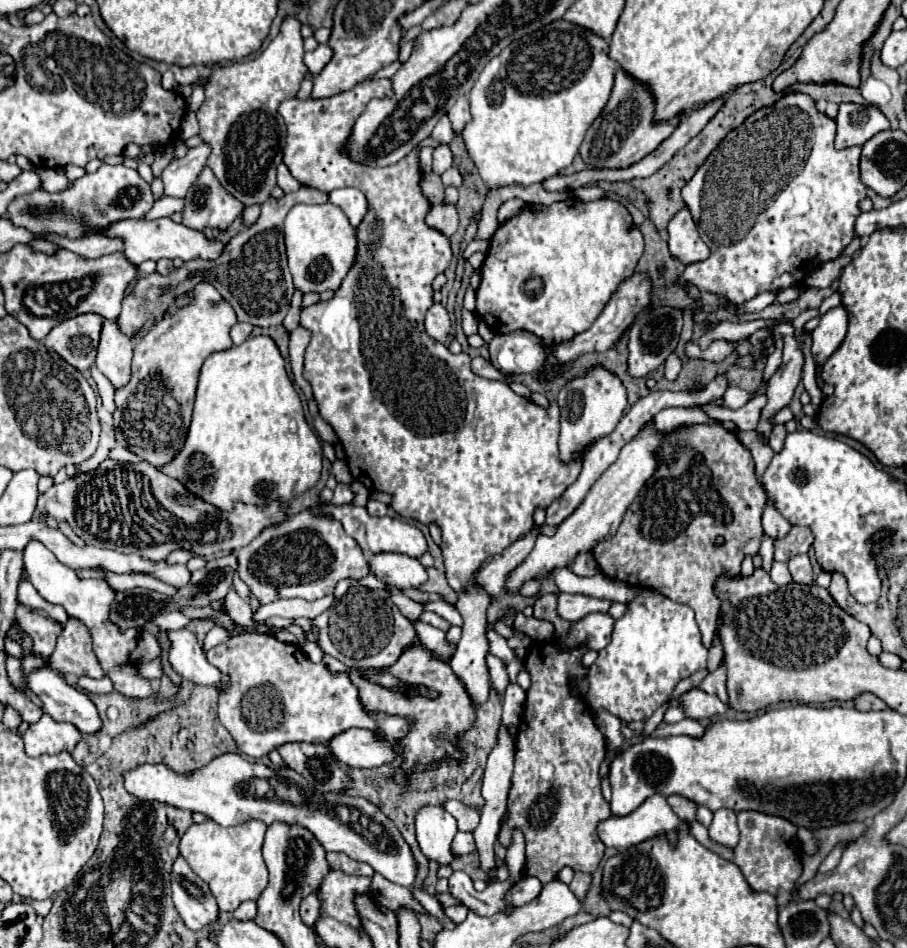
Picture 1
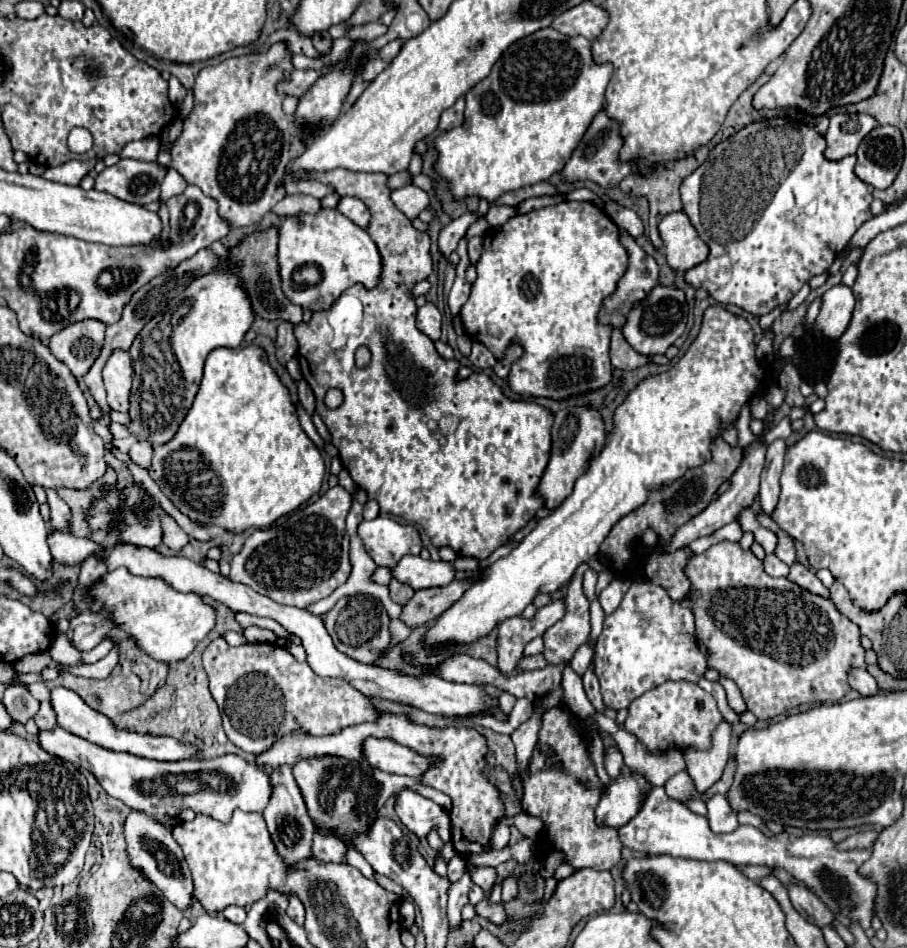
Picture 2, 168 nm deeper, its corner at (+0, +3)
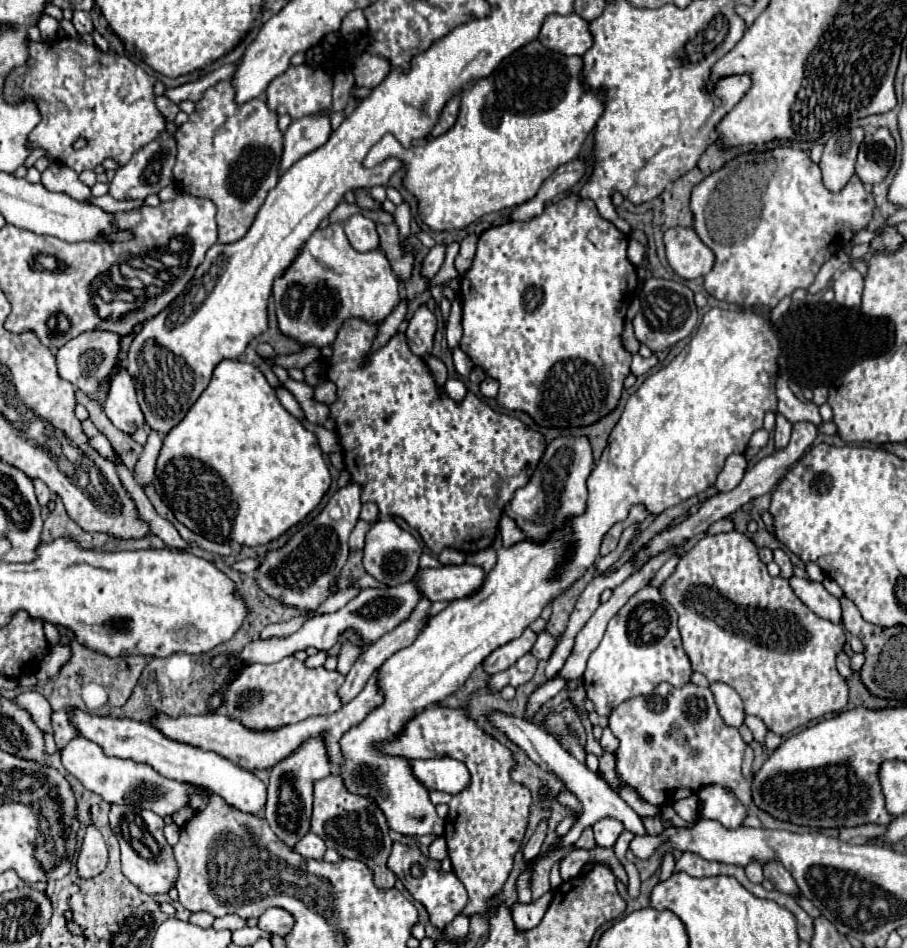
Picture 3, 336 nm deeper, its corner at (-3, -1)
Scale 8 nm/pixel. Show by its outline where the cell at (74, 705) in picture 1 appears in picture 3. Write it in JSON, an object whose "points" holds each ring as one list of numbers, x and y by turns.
{"points":[[77,709,71,713,71,723,85,739,97,743,111,757,145,763,145,765,151,765,157,773,161,773,167,779,205,787,207,791,223,797,229,805,237,807,243,813,255,815,265,809,265,801,267,801,265,783,257,779,251,771,235,767,235,763,231,763,229,759,223,759,221,755,211,755,211,751,195,751,195,747,183,747,183,743,171,743,171,739,163,739,163,735,155,731,155,727,143,721,99,717]]}

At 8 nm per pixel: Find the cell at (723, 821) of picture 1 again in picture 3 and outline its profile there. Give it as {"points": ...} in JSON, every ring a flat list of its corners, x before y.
{"points":[[703,787,697,797,701,801,701,817,715,819,725,827,739,827,747,815,747,807,727,787]]}

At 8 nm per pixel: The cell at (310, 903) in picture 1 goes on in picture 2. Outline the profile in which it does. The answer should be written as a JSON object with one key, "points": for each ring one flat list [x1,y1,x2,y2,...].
{"points":[[292,897,292,899,290,899,288,915,290,915,298,925,304,923,304,905,302,905,302,901,300,901,298,897]]}

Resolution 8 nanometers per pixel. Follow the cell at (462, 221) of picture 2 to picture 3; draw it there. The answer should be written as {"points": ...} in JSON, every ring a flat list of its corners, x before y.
{"points":[[443,245,433,247,433,249,427,253,427,257,423,259,421,275,427,277,427,279,431,279,431,277,439,271,439,267,443,265,443,259,445,259,445,247,443,247]]}

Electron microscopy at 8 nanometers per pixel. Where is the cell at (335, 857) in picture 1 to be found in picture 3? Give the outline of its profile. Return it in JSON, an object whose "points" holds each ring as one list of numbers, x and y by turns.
{"points":[[305,833,293,847,299,855,307,857,307,859,321,859,323,853,327,851,323,839,319,839,315,833]]}

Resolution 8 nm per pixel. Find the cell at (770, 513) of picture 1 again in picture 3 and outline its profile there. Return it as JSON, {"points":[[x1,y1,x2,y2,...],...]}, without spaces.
{"points":[[777,413,775,415,775,447,787,447,789,437,791,437,791,423,781,413]]}

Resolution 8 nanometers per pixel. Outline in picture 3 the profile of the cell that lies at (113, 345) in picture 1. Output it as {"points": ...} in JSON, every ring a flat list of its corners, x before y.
{"points":[[121,369,121,373,111,381,103,409,111,423,125,435,133,435,137,429,145,427,145,417,137,403,133,379,125,369]]}

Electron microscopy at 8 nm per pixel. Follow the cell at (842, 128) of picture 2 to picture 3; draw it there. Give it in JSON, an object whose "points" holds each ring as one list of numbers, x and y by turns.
{"points":[[841,129,829,137,823,149,823,157,819,163,821,175,823,175,823,185,831,193,839,193,849,179,855,175,853,165,857,159,857,149,859,143,863,141,863,129]]}

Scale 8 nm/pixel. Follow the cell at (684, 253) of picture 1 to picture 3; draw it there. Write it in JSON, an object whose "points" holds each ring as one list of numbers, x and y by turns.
{"points":[[673,227,663,239,667,247,667,261,681,279,705,277,713,269,715,255,693,229]]}

